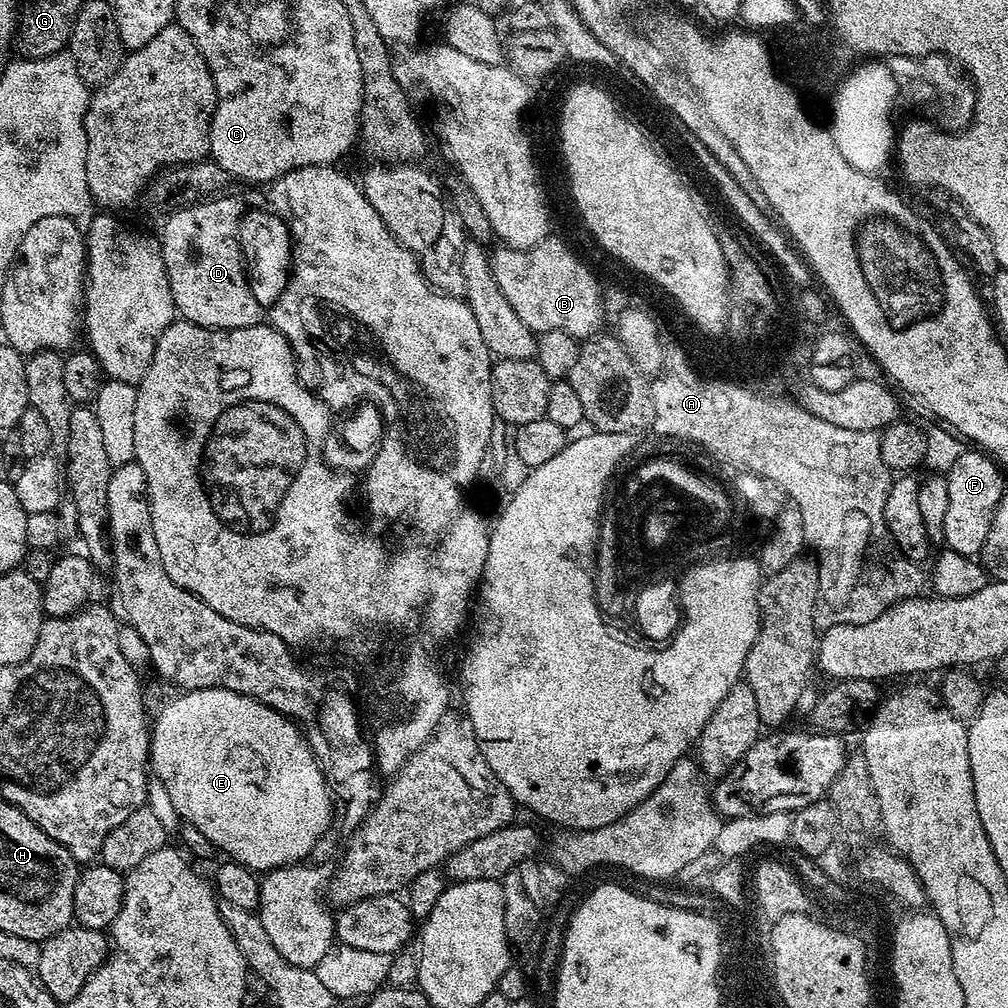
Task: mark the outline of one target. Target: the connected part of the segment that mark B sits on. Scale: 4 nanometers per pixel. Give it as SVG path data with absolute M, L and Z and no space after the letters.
M545 238L541 244L535 244L532 248L527 248L525 252L517 248L509 248L507 246L497 247L497 252L491 253L492 258L492 273L494 274L494 282L498 282L498 290L502 290L502 294L506 294L506 302L510 302L510 306L514 306L514 314L518 314L518 318L522 318L522 322L531 328L533 333L539 334L546 330L566 330L566 334L577 338L589 338L590 336L599 333L599 320L597 315L596 305L602 301L600 294L600 284L592 277L593 269L575 251L571 252L566 245L560 240L552 240L553 238Z

